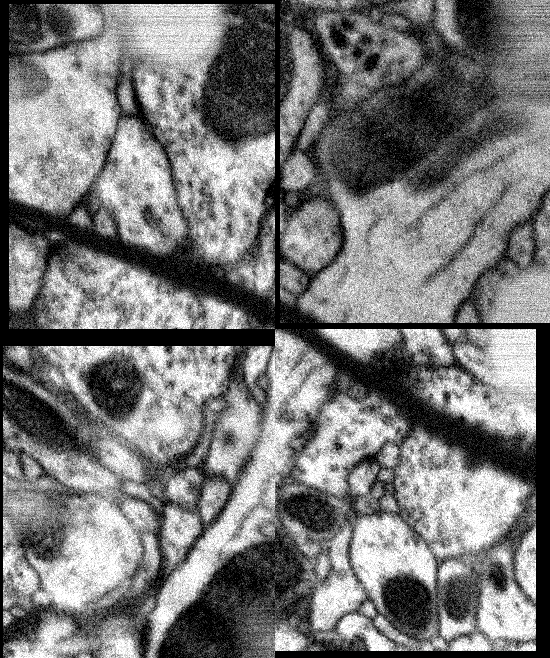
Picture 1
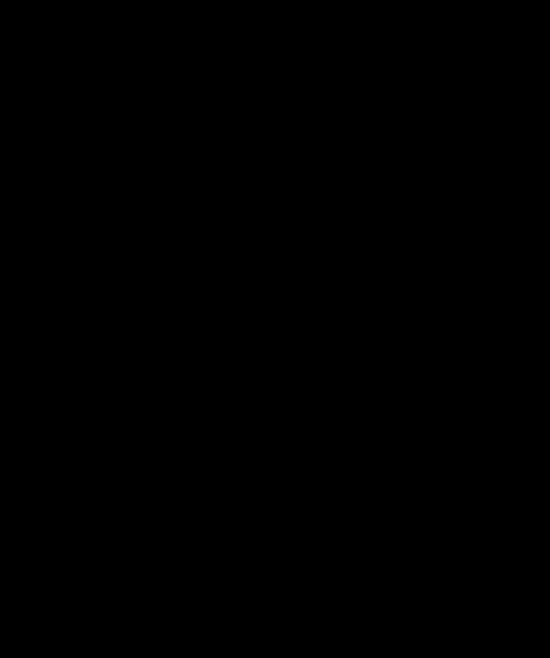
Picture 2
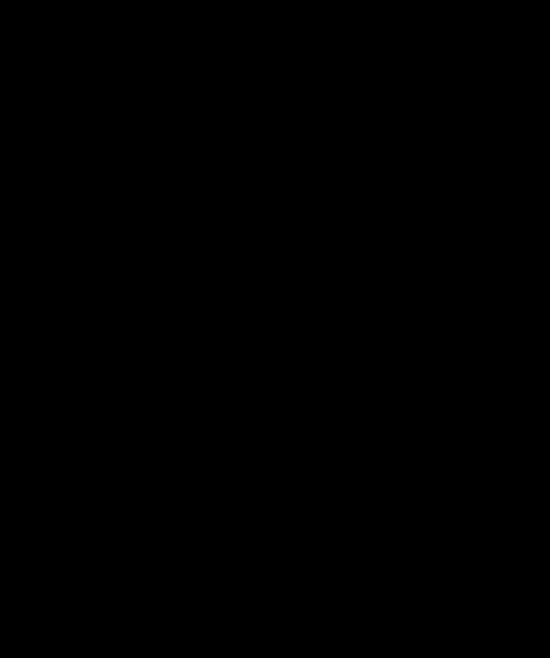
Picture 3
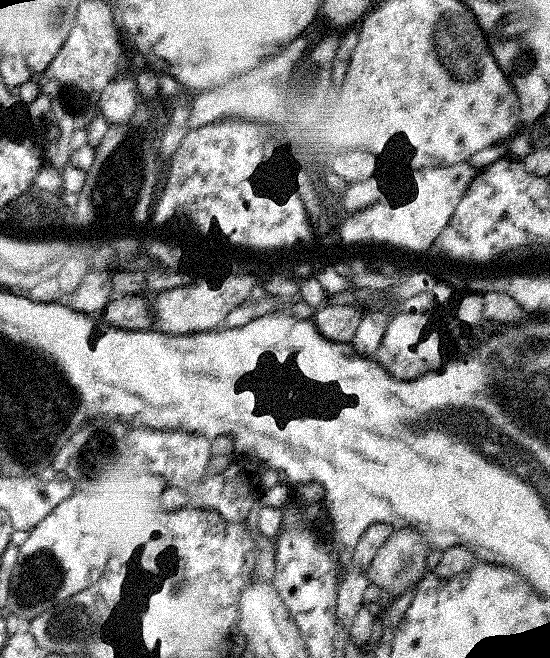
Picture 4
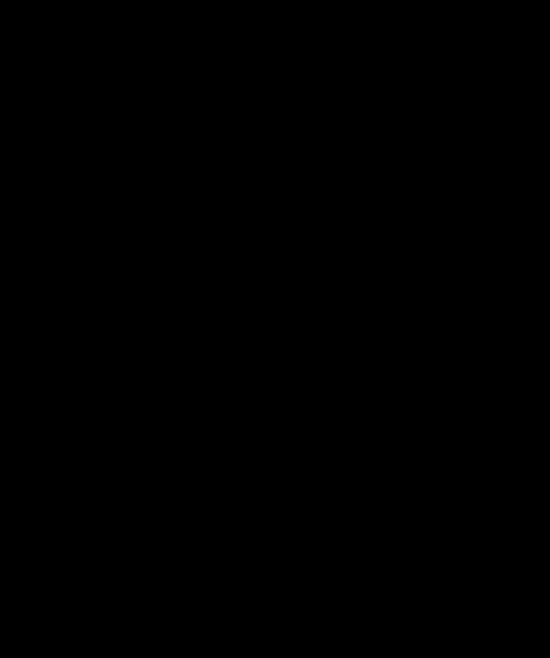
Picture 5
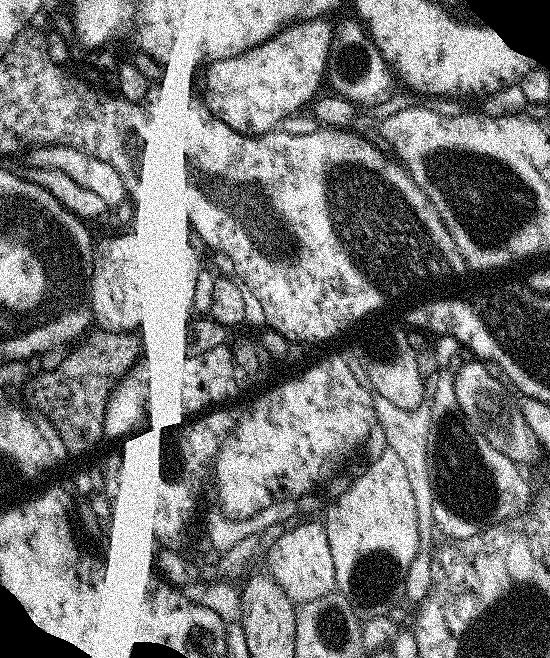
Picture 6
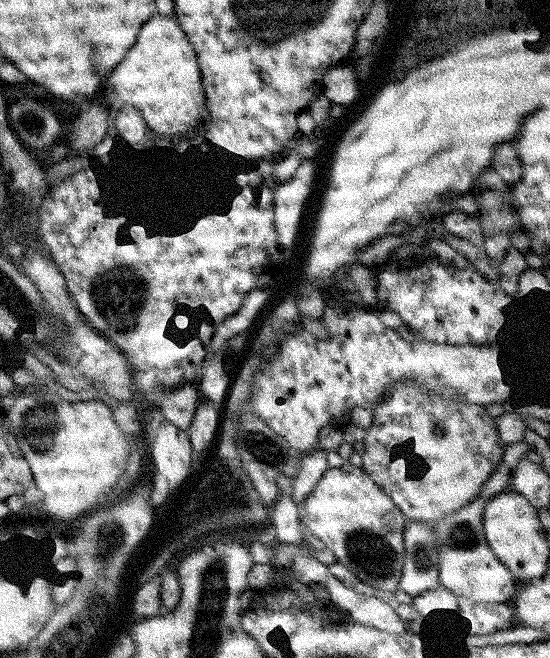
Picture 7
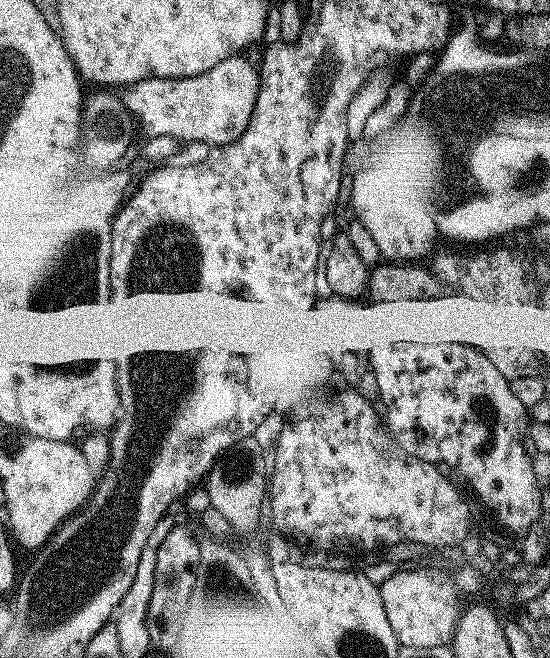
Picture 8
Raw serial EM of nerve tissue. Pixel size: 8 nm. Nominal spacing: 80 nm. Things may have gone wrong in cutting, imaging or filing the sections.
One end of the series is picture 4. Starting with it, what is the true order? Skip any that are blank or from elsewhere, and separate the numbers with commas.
4, 1, 7, 8, 6

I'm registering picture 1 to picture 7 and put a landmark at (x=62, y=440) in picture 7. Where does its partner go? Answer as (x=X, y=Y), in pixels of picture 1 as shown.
(x=65, y=539)

